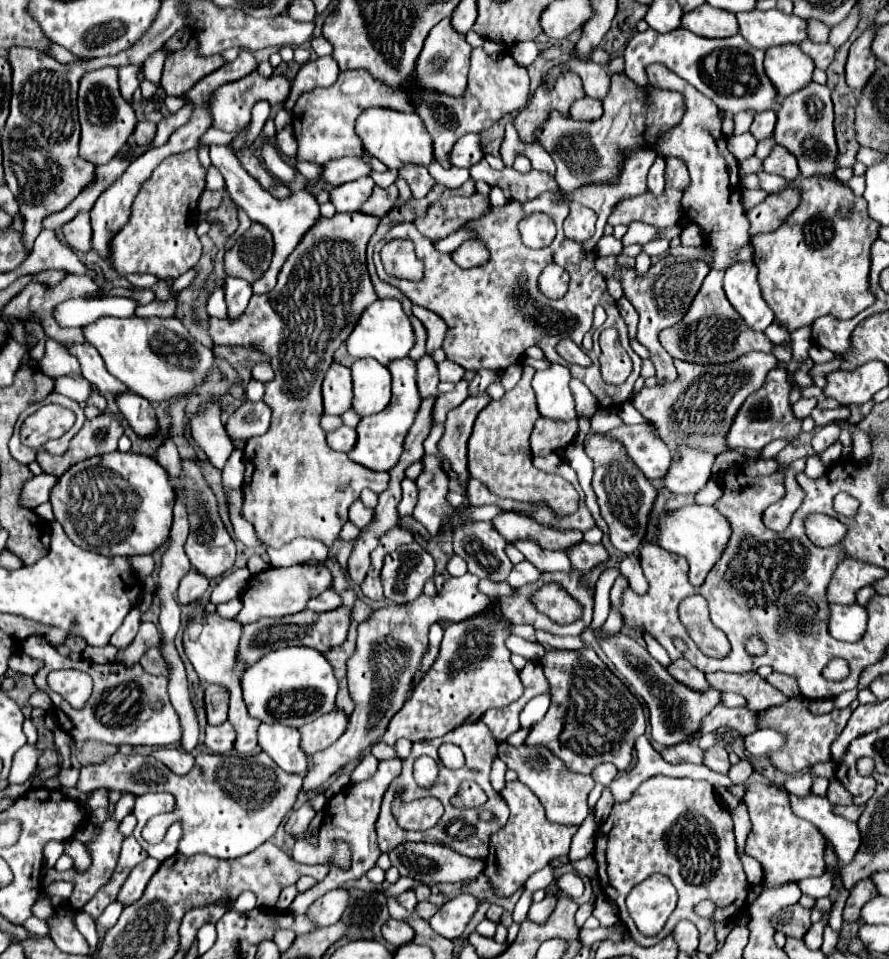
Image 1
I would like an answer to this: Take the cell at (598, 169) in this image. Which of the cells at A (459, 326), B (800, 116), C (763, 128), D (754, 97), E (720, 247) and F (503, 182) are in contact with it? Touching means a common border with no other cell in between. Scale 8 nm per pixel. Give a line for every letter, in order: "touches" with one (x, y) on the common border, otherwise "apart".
A: touches (618, 176)
B: apart
C: apart
D: touches (634, 81)
E: touches (683, 113)
F: touches (558, 185)

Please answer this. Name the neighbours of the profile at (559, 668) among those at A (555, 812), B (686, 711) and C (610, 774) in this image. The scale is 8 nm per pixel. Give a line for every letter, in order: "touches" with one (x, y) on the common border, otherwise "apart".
A: touches (557, 758)
B: touches (628, 687)
C: touches (606, 762)

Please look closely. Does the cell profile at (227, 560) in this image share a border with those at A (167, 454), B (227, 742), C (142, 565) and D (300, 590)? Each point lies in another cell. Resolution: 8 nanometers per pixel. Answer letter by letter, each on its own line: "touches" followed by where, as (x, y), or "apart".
A: touches (182, 470)
B: apart
C: apart
D: apart

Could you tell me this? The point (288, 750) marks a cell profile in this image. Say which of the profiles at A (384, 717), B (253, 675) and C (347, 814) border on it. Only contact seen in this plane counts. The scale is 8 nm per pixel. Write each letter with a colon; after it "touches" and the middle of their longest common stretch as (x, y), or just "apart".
A: touches (307, 767)
B: touches (280, 723)
C: apart

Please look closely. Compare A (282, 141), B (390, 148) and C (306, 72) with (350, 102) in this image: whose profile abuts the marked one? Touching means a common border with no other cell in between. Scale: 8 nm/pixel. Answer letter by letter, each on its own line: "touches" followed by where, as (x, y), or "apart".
A: touches (295, 138)
B: touches (370, 108)
C: touches (310, 90)

